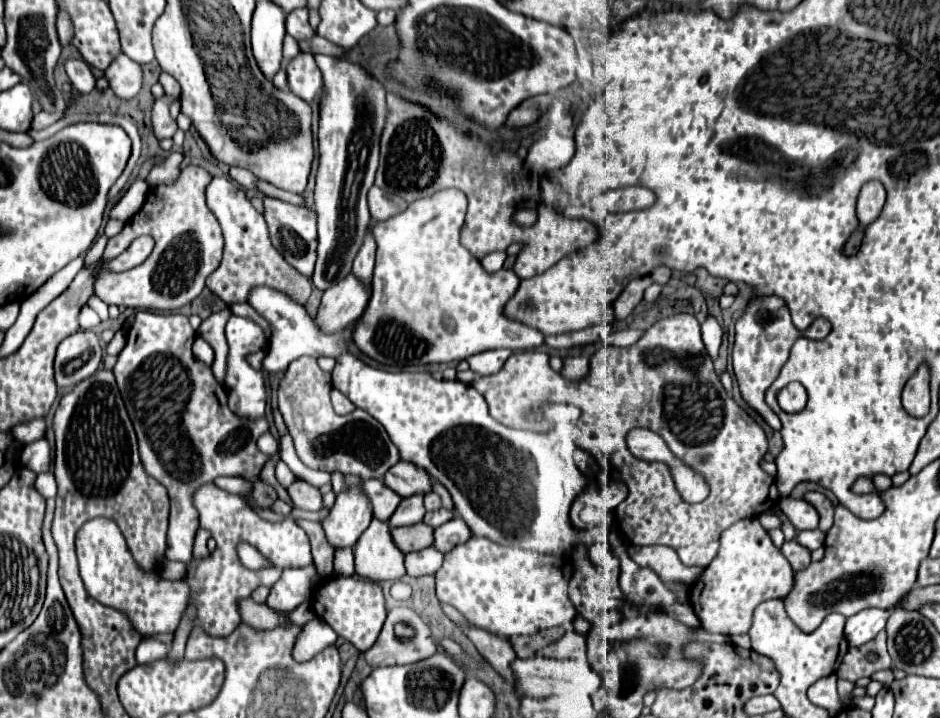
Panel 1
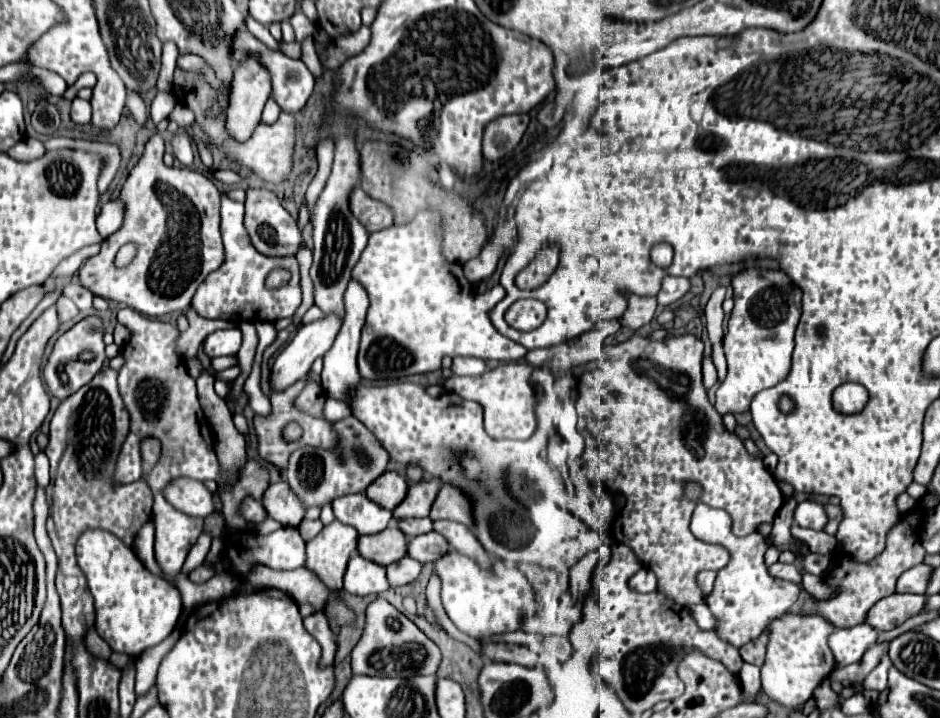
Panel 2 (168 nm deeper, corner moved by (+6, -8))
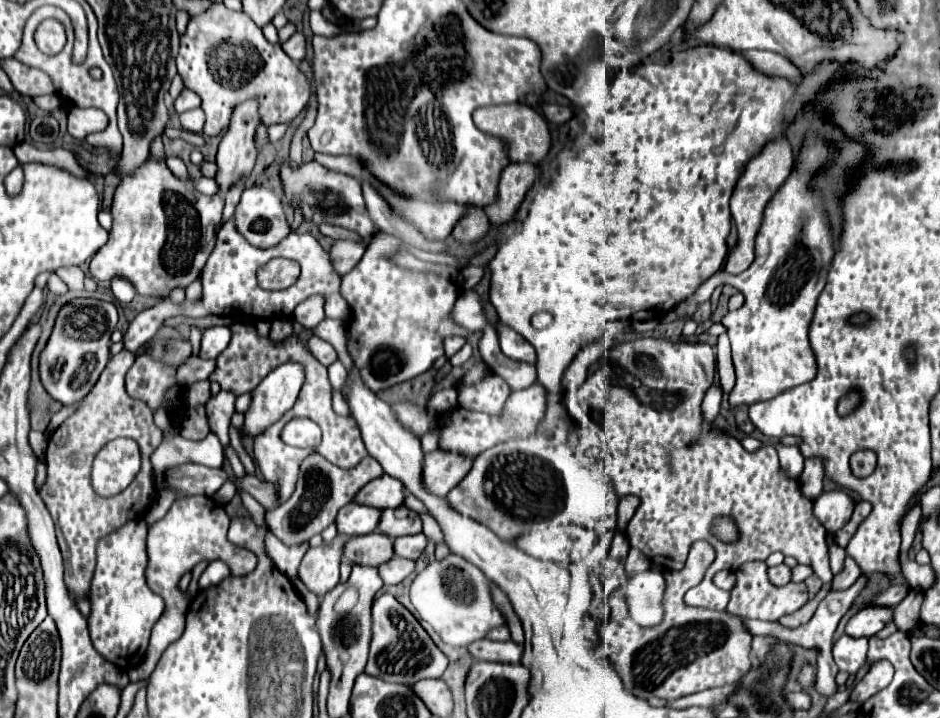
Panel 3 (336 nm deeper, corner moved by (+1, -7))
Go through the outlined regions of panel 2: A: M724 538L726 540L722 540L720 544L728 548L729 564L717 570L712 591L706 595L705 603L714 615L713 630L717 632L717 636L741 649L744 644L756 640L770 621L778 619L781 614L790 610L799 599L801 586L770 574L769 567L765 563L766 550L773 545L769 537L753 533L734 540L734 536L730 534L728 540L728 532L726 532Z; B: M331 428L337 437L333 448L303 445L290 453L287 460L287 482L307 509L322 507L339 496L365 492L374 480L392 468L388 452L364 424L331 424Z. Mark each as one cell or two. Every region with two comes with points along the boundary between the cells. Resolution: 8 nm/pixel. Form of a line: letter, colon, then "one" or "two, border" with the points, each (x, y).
A: one
B: one

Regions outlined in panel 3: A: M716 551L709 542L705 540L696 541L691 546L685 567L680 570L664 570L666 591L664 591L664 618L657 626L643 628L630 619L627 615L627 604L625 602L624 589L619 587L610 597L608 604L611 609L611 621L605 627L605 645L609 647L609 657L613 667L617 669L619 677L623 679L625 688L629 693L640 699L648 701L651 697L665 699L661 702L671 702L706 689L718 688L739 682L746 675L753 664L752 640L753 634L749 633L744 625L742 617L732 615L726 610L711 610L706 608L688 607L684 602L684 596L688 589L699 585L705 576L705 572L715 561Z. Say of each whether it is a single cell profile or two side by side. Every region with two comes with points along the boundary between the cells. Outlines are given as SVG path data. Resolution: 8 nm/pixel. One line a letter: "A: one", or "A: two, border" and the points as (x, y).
A: one

